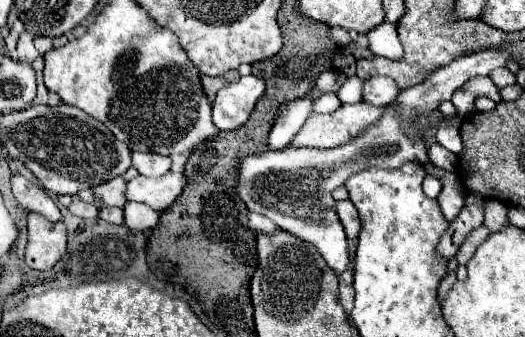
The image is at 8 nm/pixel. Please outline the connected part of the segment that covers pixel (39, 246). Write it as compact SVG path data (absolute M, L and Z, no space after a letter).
M38 213L28 215L28 245L26 265L36 271L52 269L66 253L64 223L50 223Z

